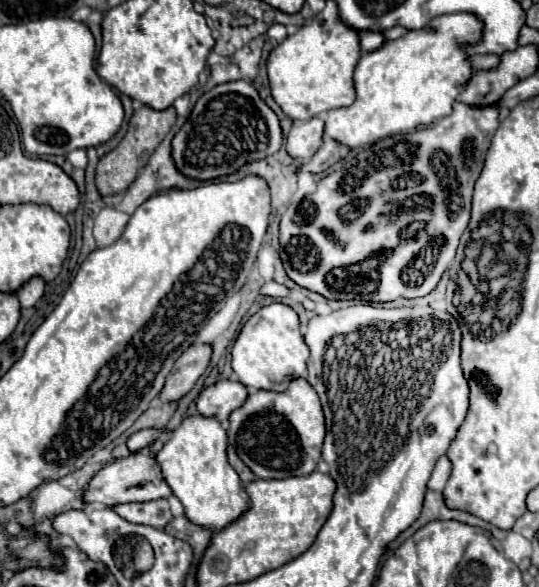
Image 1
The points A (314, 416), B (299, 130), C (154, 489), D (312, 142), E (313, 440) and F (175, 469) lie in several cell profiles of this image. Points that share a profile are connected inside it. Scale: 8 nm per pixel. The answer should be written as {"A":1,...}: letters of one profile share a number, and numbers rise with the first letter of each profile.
{"A":1,"B":2,"C":3,"D":2,"E":1,"F":4}

